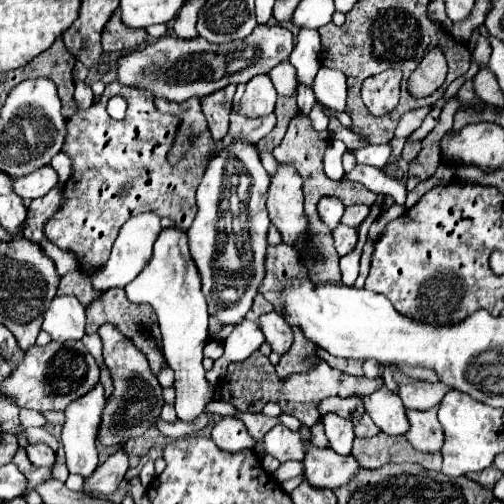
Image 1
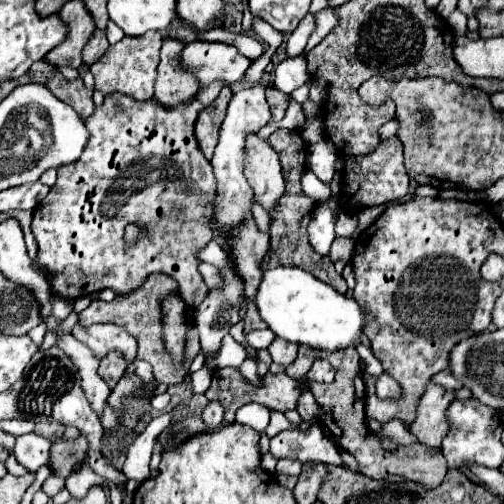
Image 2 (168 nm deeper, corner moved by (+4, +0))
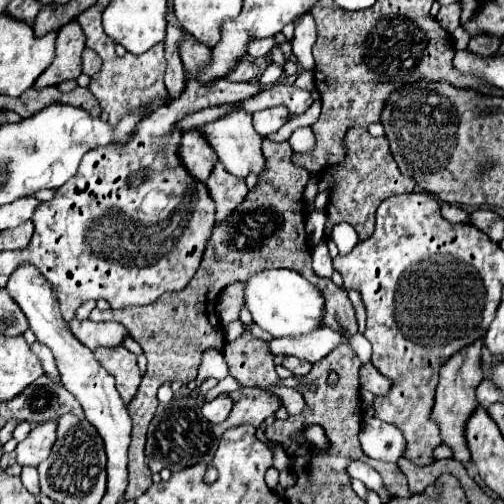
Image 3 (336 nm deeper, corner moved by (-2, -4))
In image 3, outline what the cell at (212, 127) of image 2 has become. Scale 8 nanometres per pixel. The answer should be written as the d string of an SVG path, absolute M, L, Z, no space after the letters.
M196 129L186 131L182 135L180 147L178 147L178 157L184 169L196 179L196 181L206 181L208 173L212 173L212 165L218 161L216 153L212 153L210 145L200 137Z

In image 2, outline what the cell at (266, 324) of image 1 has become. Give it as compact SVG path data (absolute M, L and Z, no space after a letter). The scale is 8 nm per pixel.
M274 337L274 341L268 345L268 353L272 355L274 363L278 363L278 365L290 365L296 359L298 345L294 345L294 343L286 341L286 339Z

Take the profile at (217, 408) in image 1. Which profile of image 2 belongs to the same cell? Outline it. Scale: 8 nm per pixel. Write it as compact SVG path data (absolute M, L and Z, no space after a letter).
M248 403L236 411L236 421L250 425L258 433L266 431L270 421L270 410L258 403Z

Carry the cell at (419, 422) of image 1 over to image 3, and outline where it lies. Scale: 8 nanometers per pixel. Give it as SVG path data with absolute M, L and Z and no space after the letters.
M478 339L472 345L460 349L454 353L440 369L440 383L436 389L436 405L432 409L432 419L440 421L440 433L444 437L444 443L454 451L454 459L468 465L470 453L464 443L464 425L468 417L472 415L472 409L476 409L476 387L484 379L482 375L482 345L484 341Z

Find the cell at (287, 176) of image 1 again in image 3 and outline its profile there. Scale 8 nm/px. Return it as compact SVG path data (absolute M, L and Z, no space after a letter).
M236 107L230 113L226 113L224 117L218 117L216 121L198 127L198 131L204 135L208 145L216 151L218 159L222 161L222 165L228 173L232 173L236 177L246 177L248 173L256 173L256 175L262 173L262 169L264 169L264 155L260 149L262 137L252 127L252 113Z

